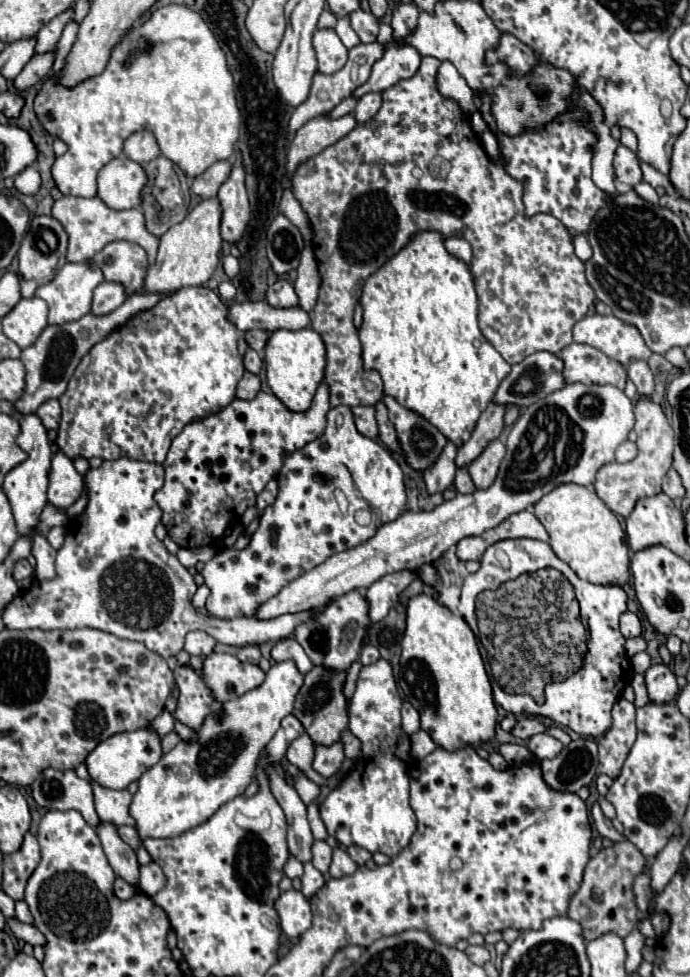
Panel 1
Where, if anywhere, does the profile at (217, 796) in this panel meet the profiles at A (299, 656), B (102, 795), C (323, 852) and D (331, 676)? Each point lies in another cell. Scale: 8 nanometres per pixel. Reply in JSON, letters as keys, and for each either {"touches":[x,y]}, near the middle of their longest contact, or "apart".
{"A":{"touches":[294,664]},"B":{"touches":[129,811]},"C":"apart","D":{"touches":[297,693]}}

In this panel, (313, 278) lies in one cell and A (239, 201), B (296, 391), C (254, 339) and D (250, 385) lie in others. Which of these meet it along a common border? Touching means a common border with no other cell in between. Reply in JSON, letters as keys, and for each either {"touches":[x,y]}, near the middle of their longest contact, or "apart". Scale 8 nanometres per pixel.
{"A":"apart","B":"apart","C":"apart","D":"apart"}

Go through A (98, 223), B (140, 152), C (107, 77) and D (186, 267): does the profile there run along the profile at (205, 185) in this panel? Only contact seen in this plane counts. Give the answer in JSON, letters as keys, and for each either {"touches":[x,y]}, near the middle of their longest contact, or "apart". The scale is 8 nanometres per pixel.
{"A":"apart","B":"apart","C":{"touches":[211,164]},"D":{"touches":[206,198]}}

